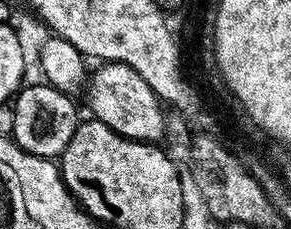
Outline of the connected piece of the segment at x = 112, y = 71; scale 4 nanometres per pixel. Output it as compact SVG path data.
M105 62L98 68L101 69L94 76L92 73L87 84L92 115L120 136L146 142L160 141L160 136L164 137L167 132L167 112L148 82L126 64Z

